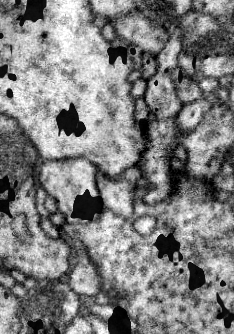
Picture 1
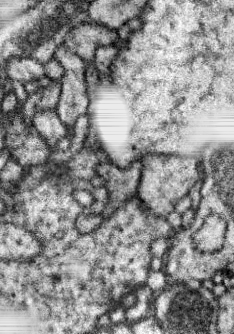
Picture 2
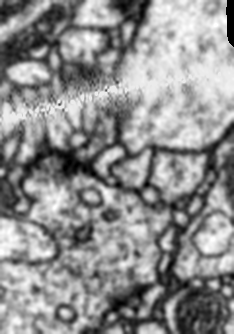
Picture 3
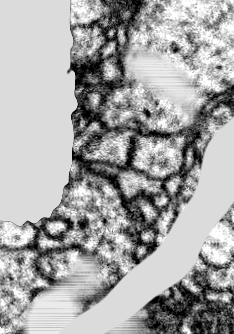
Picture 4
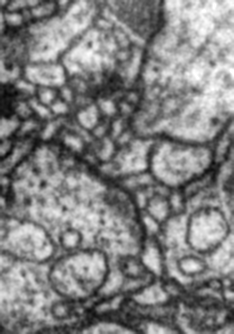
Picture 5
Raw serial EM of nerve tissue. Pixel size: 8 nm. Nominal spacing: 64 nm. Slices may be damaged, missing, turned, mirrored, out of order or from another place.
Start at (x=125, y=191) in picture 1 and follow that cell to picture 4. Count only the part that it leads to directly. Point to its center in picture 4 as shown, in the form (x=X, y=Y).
(x=114, y=149)

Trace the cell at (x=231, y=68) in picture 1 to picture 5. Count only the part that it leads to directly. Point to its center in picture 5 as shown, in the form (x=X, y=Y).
(x=43, y=75)

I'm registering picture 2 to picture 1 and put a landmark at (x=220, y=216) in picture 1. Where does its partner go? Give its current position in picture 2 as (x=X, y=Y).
(x=13, y=216)

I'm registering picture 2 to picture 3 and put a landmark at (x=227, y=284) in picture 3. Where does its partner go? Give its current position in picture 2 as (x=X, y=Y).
(x=221, y=285)

